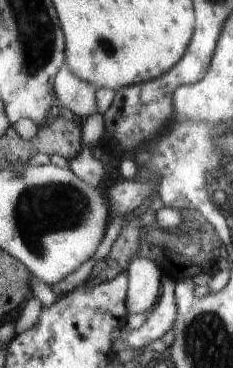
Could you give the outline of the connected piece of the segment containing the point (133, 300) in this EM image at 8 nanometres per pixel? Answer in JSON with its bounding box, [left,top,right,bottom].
[127,257,164,314]

